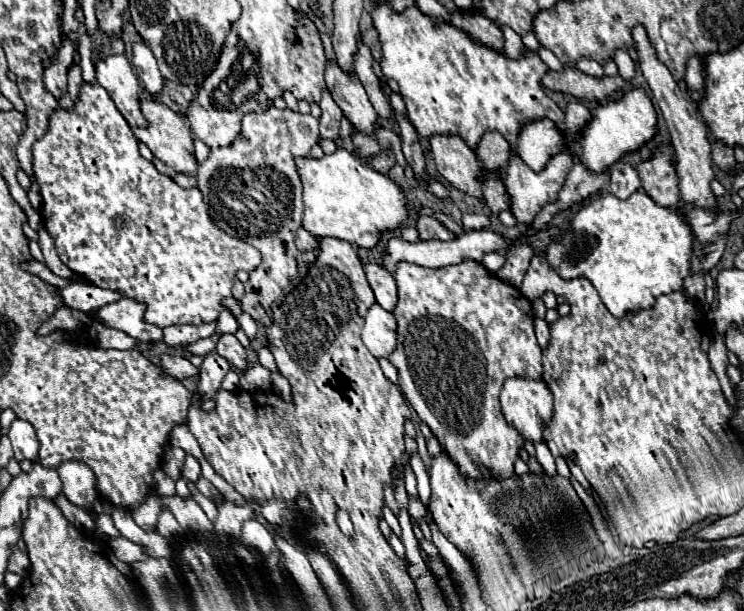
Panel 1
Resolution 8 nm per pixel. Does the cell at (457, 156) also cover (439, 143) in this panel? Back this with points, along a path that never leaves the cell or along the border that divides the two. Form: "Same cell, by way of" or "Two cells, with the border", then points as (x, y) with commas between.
Same cell, by way of (446, 150)

